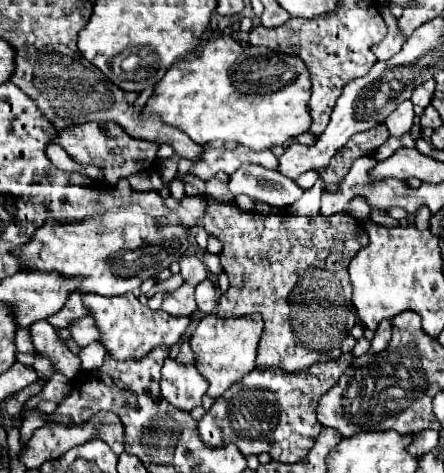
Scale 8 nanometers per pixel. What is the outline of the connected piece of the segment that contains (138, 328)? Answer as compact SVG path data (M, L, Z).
M82 294L84 304L92 310L92 316L102 332L102 344L114 360L140 360L156 346L172 346L186 332L190 318L170 316L162 310L150 310L140 304L134 294L124 296L100 296L100 294Z

